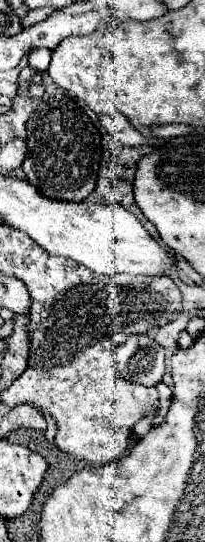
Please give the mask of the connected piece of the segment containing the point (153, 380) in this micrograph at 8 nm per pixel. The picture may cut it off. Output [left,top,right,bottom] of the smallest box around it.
[115,334,165,386]

